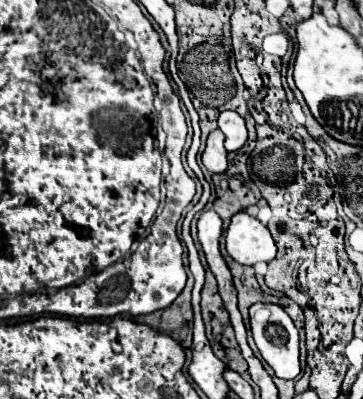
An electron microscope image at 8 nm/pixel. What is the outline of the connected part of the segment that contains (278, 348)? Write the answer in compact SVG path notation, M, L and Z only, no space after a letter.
M255 303L249 307L251 315L251 333L257 343L261 357L281 379L295 379L299 375L299 333L291 321L291 317L283 311L281 305L275 303Z

